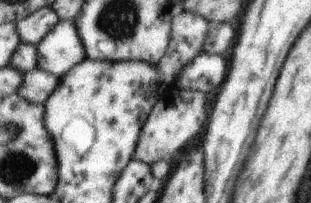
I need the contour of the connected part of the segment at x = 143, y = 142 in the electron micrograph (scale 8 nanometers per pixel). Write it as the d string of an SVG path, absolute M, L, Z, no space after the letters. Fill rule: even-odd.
M176 90L174 98L156 102L150 116L148 124L144 124L140 138L138 138L138 148L134 158L152 164L156 160L166 160L172 162L178 158L182 150L186 150L198 134L204 130L204 124L208 120L208 104L206 104L206 94L202 92L192 92L192 90Z

